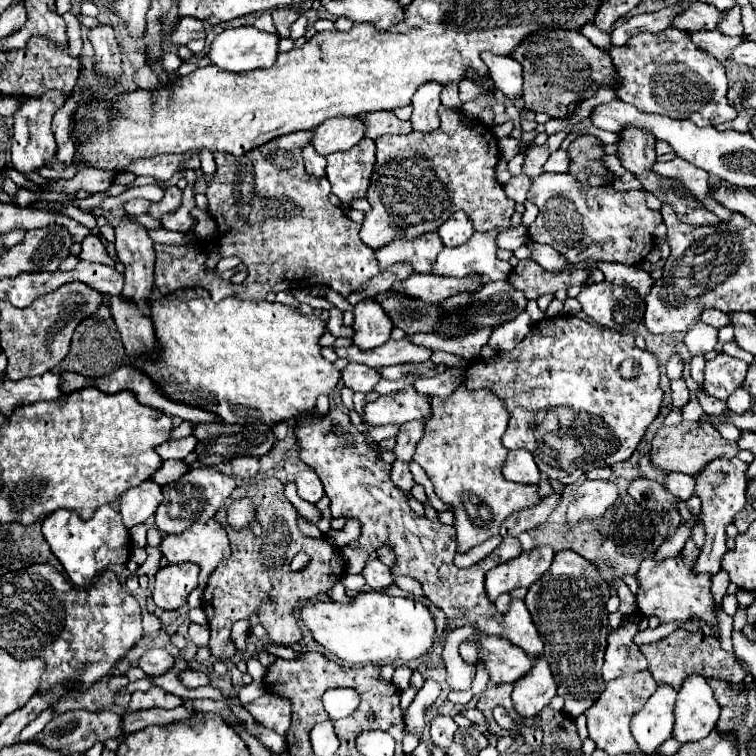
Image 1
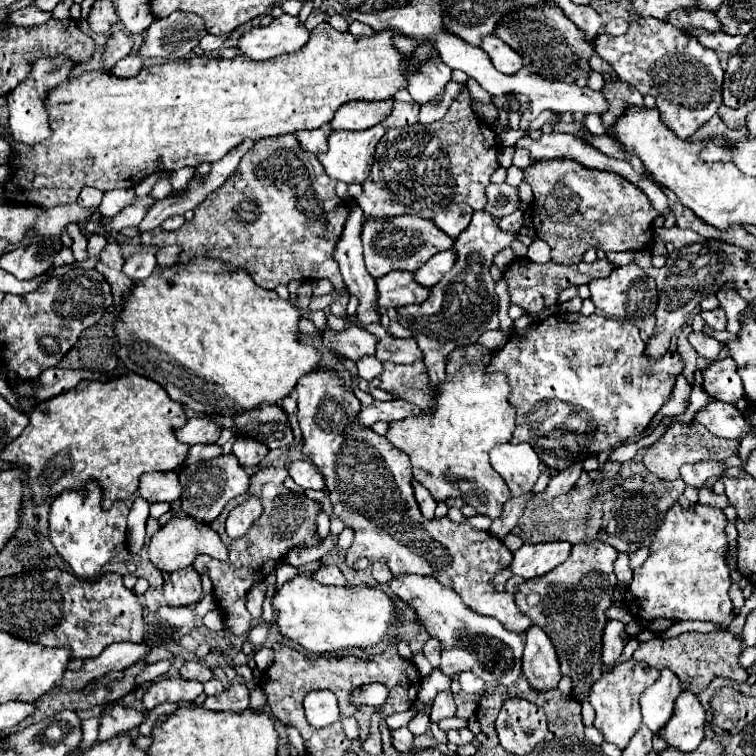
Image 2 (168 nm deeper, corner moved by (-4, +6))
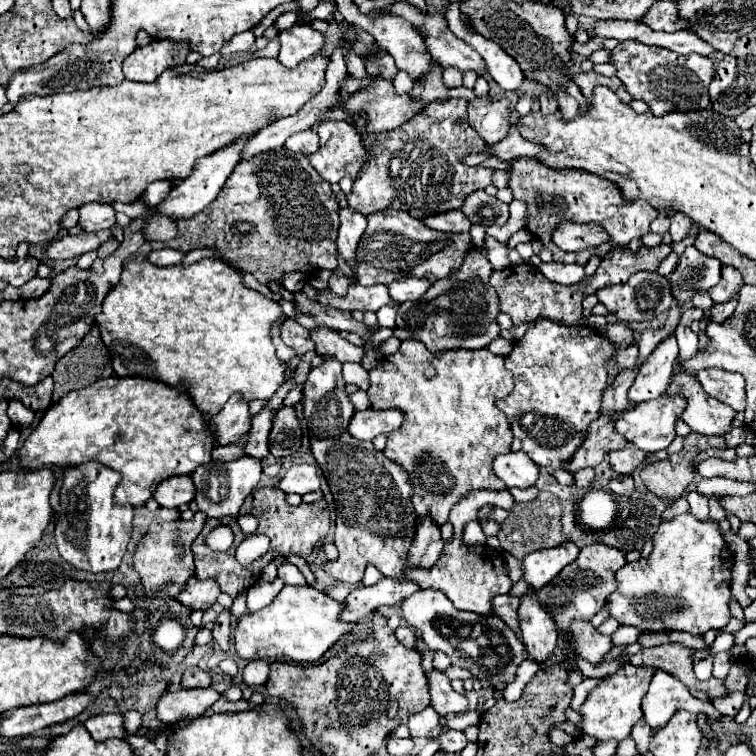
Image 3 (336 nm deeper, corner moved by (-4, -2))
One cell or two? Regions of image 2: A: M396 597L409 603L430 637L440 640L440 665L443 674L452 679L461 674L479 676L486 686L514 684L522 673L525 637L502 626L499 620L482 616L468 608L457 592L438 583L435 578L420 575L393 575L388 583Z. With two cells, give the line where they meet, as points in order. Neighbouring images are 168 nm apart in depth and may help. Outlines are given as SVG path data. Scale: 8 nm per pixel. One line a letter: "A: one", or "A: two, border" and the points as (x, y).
A: one

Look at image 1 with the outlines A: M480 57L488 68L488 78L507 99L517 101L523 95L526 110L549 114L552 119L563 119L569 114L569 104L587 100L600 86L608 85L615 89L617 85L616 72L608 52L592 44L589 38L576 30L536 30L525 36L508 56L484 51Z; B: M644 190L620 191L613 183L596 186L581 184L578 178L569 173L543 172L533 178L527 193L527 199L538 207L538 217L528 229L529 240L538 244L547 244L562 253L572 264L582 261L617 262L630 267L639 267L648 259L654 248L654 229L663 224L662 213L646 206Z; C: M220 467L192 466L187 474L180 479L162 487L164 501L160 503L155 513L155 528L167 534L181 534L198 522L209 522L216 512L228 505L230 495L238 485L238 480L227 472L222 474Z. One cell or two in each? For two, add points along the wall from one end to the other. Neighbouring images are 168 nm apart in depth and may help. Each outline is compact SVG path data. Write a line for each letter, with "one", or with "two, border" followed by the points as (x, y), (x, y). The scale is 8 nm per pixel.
A: two, border (508, 55), (522, 68), (523, 94)
B: one
C: one

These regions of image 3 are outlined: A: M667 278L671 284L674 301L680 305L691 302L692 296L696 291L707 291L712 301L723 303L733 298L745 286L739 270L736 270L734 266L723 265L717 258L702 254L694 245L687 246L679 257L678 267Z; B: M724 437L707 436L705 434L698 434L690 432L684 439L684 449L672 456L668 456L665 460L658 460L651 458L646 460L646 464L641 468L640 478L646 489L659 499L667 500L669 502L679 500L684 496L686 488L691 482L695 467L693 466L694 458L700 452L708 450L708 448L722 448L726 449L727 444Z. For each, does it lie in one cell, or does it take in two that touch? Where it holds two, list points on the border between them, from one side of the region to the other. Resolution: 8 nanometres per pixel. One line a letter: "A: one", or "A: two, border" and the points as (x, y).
A: two, border (723, 265), (720, 270), (720, 279), (707, 291)
B: one

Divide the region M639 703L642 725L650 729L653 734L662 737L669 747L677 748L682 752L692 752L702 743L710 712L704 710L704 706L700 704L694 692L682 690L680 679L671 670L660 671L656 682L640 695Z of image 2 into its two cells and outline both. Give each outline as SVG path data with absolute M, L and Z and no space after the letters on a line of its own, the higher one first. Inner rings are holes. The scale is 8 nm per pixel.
M668 669L660 671L656 682L640 695L642 725L659 735L670 720L676 698L681 692L683 690L678 676Z
M683 691L676 698L673 714L659 736L669 747L692 752L702 743L710 712L704 710L694 692Z

